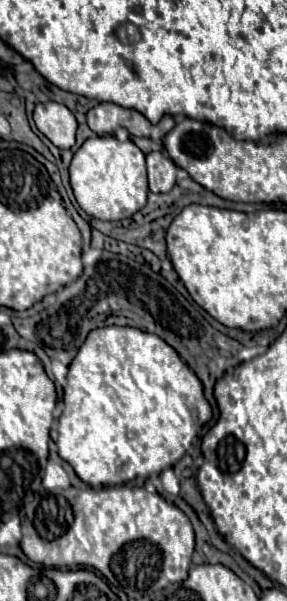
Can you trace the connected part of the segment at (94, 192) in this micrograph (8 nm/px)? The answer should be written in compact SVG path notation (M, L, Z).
M111 135L87 139L73 155L71 167L71 189L79 207L101 221L119 221L137 213L147 203L147 171L145 155L133 141L117 141Z

